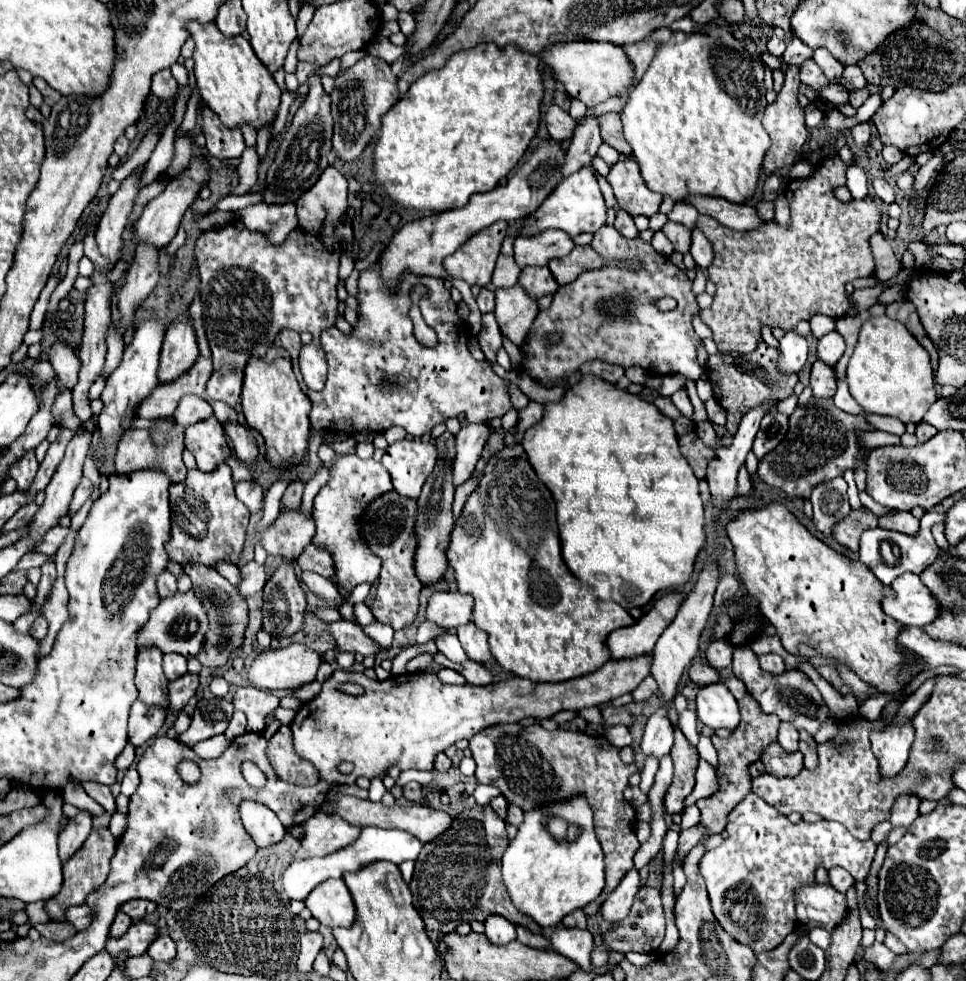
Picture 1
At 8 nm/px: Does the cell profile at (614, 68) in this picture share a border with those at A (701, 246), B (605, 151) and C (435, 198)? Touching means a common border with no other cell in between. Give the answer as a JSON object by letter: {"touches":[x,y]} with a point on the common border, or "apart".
{"A":"apart","B":"apart","C":{"touches":[540,60]}}

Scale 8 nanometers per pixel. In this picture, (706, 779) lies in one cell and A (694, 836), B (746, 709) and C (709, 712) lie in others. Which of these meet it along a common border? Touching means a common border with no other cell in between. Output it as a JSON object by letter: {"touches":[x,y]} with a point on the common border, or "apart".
{"A":"apart","B":{"touches":[714,792]},"C":"apart"}

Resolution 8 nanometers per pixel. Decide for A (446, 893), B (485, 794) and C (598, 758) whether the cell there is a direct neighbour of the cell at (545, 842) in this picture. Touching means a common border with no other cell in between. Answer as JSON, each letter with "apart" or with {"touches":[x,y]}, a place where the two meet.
{"A":{"touches":[509,893]},"B":"apart","C":{"touches":[595,834]}}

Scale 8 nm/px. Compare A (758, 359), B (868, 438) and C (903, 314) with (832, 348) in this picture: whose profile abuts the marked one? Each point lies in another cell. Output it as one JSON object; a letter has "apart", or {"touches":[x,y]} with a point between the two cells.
{"A":"apart","B":"apart","C":"apart"}

